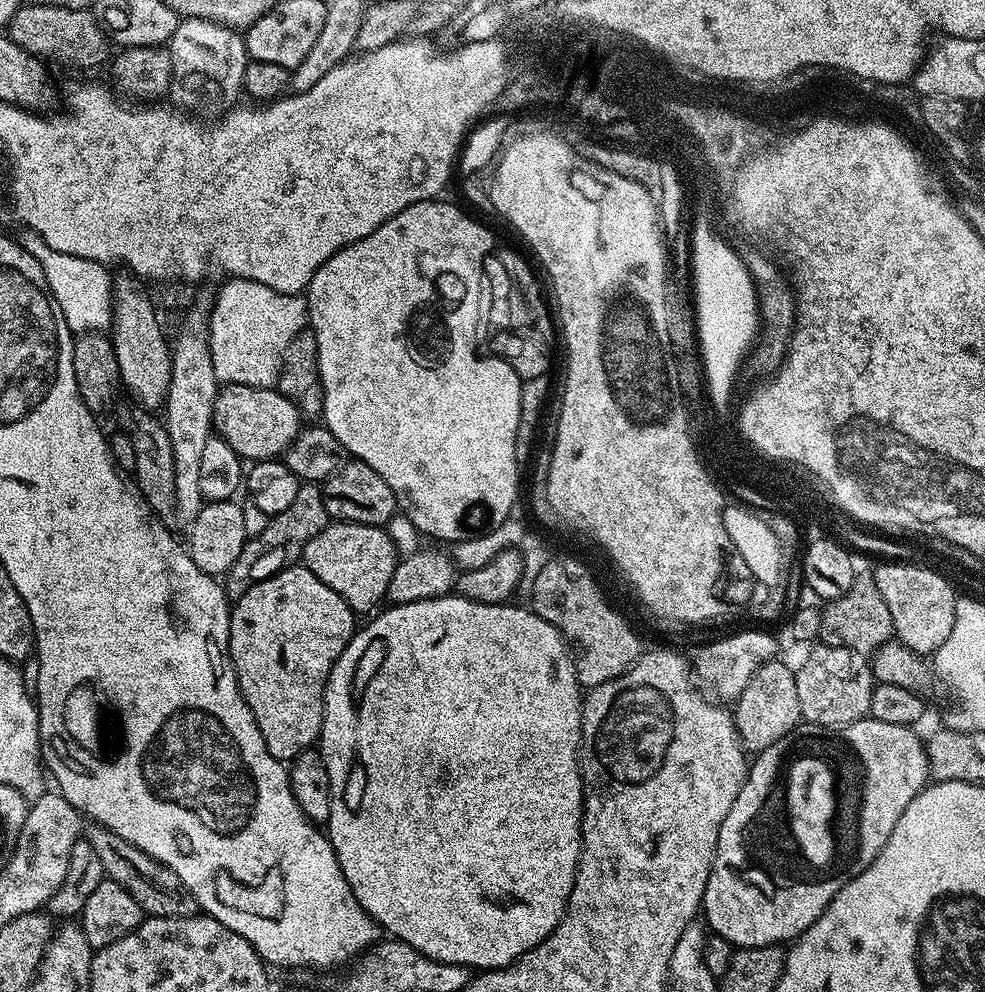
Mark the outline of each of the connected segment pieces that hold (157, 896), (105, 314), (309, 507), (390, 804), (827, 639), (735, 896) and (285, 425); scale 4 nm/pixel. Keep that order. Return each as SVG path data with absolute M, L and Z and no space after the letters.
M92 826L89 832L87 829L86 839L90 842L90 846L94 846L94 852L98 854L104 867L105 877L121 884L132 895L134 902L138 902L141 913L162 918L186 918L197 915L196 899L190 894L182 878L174 874L174 870L150 858L150 854L138 850L138 846L126 842L126 838L114 834L109 828Z
M35 234L25 235L22 243L29 254L42 266L42 274L46 274L46 282L50 286L52 301L62 310L62 318L66 318L66 326L73 334L85 332L104 332L112 326L112 280L108 276L109 269L97 260L78 258L70 254L62 254L42 242Z
M316 482L301 483L298 498L294 498L291 506L282 510L282 514L271 517L265 529L247 541L226 573L226 579L223 581L224 591L232 598L241 596L259 580L270 578L284 568L293 567L303 557L306 542L310 542L310 538L314 538L314 534L322 531L328 523L330 517L324 505L321 485Z
M459 594L435 596L429 600L419 600L409 604L392 604L388 606L385 612L377 611L371 617L373 620L365 628L363 625L359 630L352 633L351 642L334 662L328 685L324 688L324 717L320 727L318 751L326 762L326 770L330 774L330 790L332 791L332 805L330 806L330 818L326 825L326 835L328 841L332 843L332 849L338 858L338 866L342 866L342 874L346 878L354 898L358 898L358 902L376 919L376 923L385 933L389 932L387 934L389 937L414 946L414 950L418 950L435 960L450 962L451 964L465 964L469 970L506 968L530 950L534 950L534 946L538 946L546 940L549 934L560 925L564 911L568 909L568 899L576 881L576 870L582 843L580 819L584 816L584 778L580 771L579 759L582 755L580 715L584 705L582 703L582 685L576 678L576 662L572 659L572 653L568 643L564 640L564 635L553 624L546 622L546 618L533 612L531 607L515 608L514 605L515 603L512 602L502 604L474 602Z
M857 575L856 581L842 594L842 598L829 600L822 608L822 630L819 643L849 648L855 652L871 654L877 652L885 642L893 639L890 606L886 606L882 594L878 594L875 575Z
M865 718L854 722L853 724L846 724L843 728L823 728L817 724L801 723L790 734L786 734L778 742L774 742L774 746L767 748L765 752L759 753L751 761L748 777L744 779L742 790L738 794L738 798L734 798L734 806L730 806L730 814L726 814L726 822L722 822L722 826L718 830L718 842L716 843L716 853L712 859L712 869L710 870L710 878L706 882L706 890L704 891L704 902L702 905L702 916L706 921L707 927L713 933L722 938L726 938L737 949L741 948L761 948L767 944L783 945L784 940L787 942L795 941L797 936L800 936L818 917L826 910L826 906L830 906L830 902L838 894L838 890L842 890L842 886L846 886L858 874L862 874L862 870L866 870L866 866L870 866L874 862L874 858L878 858L878 854L882 850L882 846L886 846L886 842L890 838L890 834L894 834L894 826L898 826L898 818L902 818L902 810L906 810L906 806L910 806L910 802L914 802L914 798L930 780L930 769L928 766L928 750L923 739L919 740L916 737L917 729L907 724L895 724L894 722L878 722L871 718Z
M225 384L213 402L212 427L240 455L241 461L275 460L294 442L302 427L299 409L275 387Z

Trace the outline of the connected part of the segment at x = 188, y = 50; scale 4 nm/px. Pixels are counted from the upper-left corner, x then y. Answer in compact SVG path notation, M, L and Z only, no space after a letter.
M184 18L167 42L172 63L172 81L167 95L175 107L189 113L209 112L216 118L229 111L242 96L244 71L250 59L244 37L235 28L202 18Z

